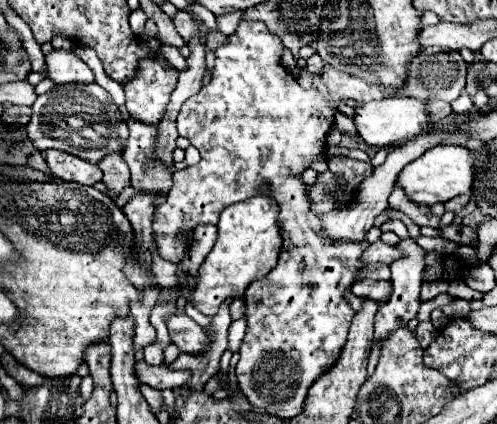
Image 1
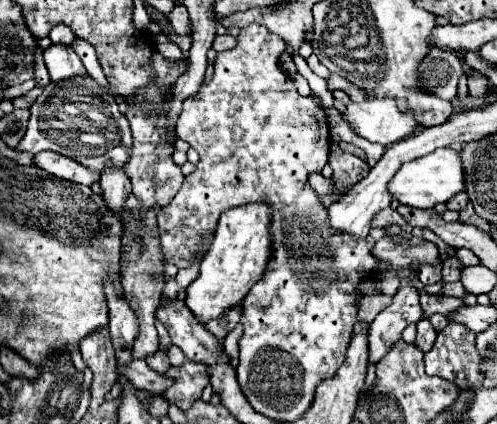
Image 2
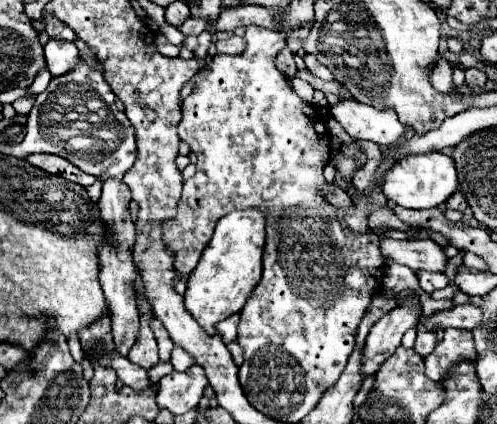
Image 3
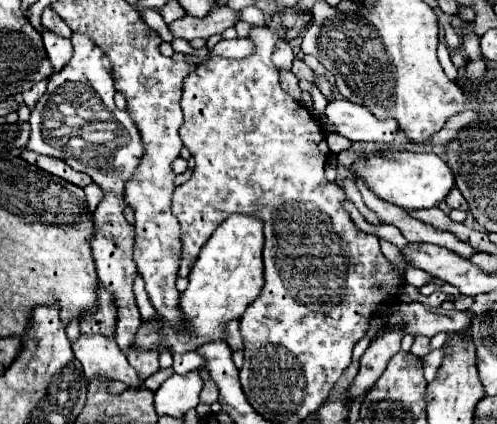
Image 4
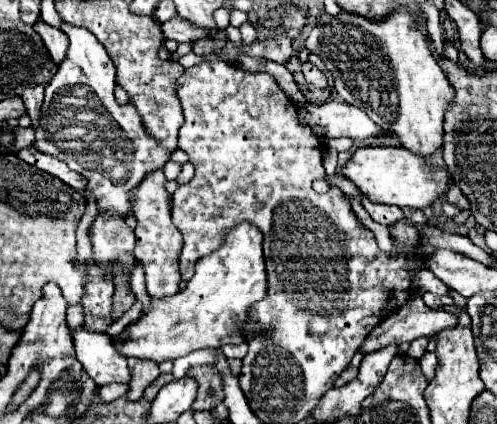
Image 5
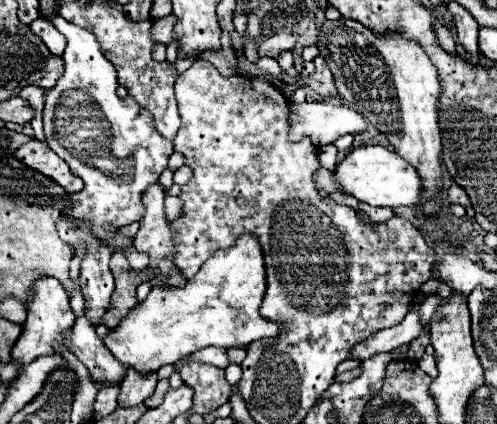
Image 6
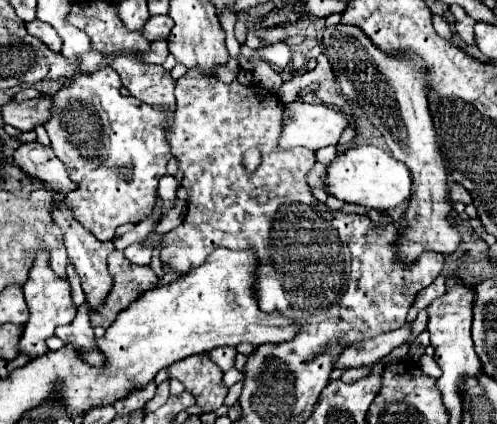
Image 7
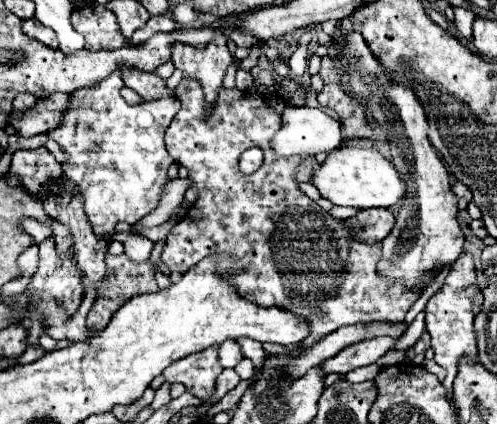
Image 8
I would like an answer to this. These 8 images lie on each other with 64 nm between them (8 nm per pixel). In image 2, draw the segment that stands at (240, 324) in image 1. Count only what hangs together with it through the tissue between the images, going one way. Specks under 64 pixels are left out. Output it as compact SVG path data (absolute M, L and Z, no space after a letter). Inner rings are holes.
M238 324L224 340L224 350L230 358L238 358L238 340L240 340L240 334L242 334L242 326Z

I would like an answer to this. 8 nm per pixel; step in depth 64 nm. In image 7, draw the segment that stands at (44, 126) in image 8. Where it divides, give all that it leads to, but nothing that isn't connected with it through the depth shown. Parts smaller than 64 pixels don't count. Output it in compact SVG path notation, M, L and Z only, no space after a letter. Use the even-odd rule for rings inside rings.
M40 96L26 102L12 100L2 108L2 118L6 124L14 126L16 130L30 132L52 118L52 106L54 106L52 96Z

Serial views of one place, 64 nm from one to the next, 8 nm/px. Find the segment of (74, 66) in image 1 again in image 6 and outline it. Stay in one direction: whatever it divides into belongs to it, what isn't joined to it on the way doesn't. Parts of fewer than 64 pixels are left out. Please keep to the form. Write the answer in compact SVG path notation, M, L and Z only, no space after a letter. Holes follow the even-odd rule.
M38 18L30 24L30 30L48 46L54 56L62 56L66 48L66 38L52 26L52 22L48 22L46 18Z

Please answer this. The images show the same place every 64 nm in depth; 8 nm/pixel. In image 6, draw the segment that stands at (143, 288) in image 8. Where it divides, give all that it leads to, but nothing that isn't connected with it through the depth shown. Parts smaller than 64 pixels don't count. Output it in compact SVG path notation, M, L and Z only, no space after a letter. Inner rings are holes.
M114 252L112 254L110 270L112 270L114 280L116 280L116 290L112 294L110 308L104 314L102 324L108 326L108 328L114 328L114 324L118 324L122 320L122 316L138 304L136 288L142 282L148 282L150 272L148 272L148 268L142 270L142 272L130 268L130 264L128 264L128 260L126 260L126 256L122 252Z

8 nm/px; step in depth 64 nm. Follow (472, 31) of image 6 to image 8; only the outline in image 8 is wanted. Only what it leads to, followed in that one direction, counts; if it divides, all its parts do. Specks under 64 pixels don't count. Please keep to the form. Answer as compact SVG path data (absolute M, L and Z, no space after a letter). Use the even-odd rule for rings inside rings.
M454 8L454 24L458 28L458 32L464 36L464 38L470 38L472 36L472 22L474 22L474 12L468 10L468 8Z

